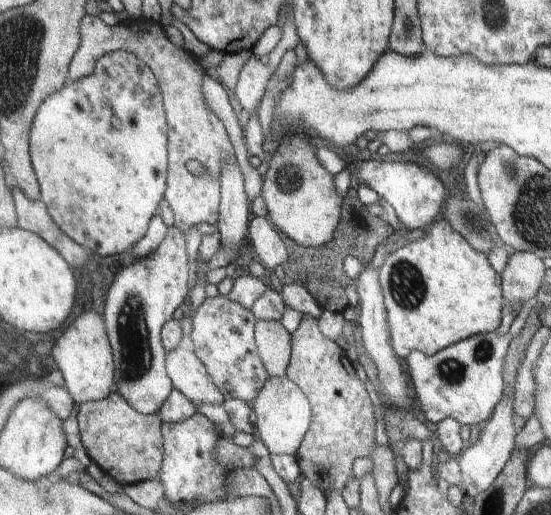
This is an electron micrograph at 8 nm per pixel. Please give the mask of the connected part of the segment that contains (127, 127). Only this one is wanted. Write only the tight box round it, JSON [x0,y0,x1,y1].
[30,51,168,256]

